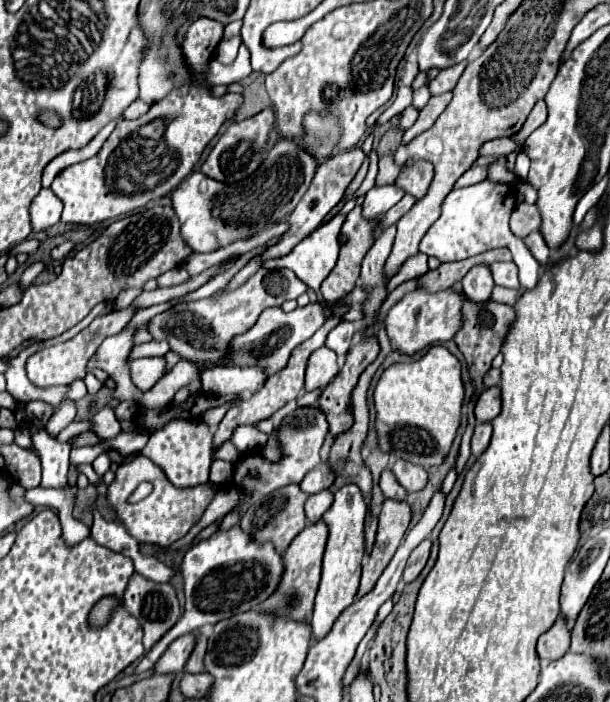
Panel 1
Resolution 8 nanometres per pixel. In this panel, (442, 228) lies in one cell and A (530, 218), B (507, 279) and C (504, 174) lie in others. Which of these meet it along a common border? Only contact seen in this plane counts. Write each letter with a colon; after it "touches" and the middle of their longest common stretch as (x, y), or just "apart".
A: touches (509, 223)
B: touches (517, 272)
C: touches (501, 182)

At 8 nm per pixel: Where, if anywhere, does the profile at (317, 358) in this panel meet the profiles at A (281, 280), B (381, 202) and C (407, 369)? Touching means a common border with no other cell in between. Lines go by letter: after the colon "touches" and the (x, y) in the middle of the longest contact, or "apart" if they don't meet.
A: apart
B: apart
C: apart

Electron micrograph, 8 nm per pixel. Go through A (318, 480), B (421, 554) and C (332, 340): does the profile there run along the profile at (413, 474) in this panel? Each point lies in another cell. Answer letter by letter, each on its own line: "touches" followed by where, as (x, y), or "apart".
A: apart
B: apart
C: apart

